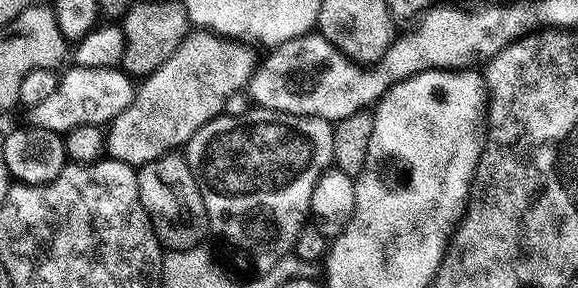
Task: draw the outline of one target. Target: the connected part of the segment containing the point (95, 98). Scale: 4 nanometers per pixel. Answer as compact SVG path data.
M72 64L59 73L57 91L45 100L26 110L28 126L44 128L59 134L67 134L73 127L82 125L106 126L114 117L121 115L125 107L135 98L136 82L123 72L122 68L102 69L101 67L81 67Z

